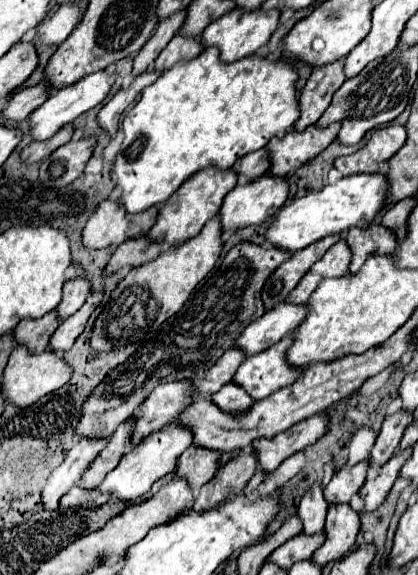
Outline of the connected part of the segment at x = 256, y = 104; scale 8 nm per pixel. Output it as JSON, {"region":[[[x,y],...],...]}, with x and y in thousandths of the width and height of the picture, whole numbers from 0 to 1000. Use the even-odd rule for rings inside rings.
{"region":[[[514,80],[490,83],[467,104],[433,104],[409,122],[390,125],[371,146],[337,160],[333,177],[294,205],[299,243],[270,289],[275,317],[289,327],[289,355],[313,372],[380,358],[400,351],[452,306],[490,289],[543,296],[591,264],[634,257],[653,237],[677,237],[715,205],[711,139],[711,118],[682,101],[644,104],[639,97],[600,94],[572,108],[533,111]]]}

